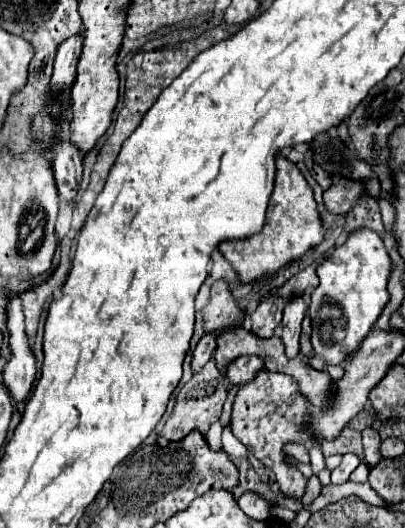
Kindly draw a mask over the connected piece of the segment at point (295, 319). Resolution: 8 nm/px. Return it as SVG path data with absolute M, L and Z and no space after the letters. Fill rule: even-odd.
M295 297L291 303L285 305L281 341L285 345L285 353L289 359L299 355L299 335L301 335L301 321L305 311L307 311L307 305L301 297Z

